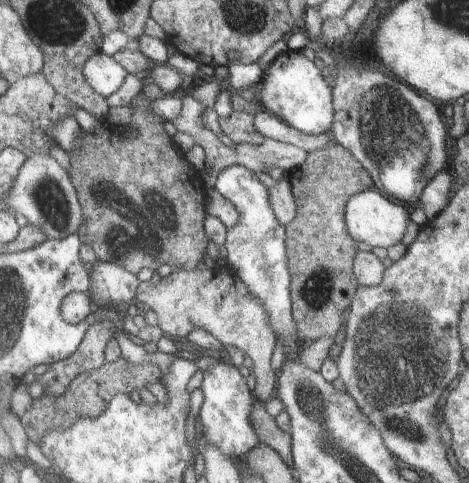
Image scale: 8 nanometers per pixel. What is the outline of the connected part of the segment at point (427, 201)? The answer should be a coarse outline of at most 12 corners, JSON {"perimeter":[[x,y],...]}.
{"perimeter":[[439,172],[417,200],[431,220],[449,204],[453,172]]}

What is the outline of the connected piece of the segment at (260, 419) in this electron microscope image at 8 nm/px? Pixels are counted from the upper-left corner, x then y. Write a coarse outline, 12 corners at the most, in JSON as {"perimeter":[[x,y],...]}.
{"perimeter":[[257,398],[251,426],[261,444],[293,466],[289,432],[277,428]]}

